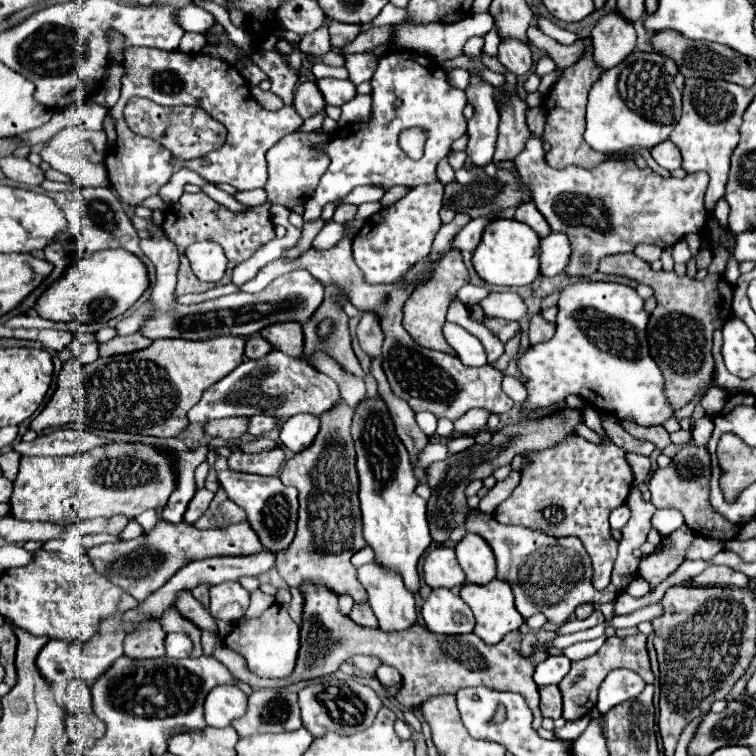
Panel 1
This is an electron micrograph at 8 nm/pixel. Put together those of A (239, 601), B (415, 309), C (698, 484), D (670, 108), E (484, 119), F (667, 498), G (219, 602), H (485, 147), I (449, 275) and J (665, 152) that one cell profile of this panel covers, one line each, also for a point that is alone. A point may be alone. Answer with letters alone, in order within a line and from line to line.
A G
B I
C F
D
E H
J

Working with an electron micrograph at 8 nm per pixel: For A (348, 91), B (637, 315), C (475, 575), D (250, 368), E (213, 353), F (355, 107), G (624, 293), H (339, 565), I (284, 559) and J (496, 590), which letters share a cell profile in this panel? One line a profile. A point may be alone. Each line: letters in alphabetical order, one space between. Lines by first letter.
A
B G
C
D
E
F
H I
J

